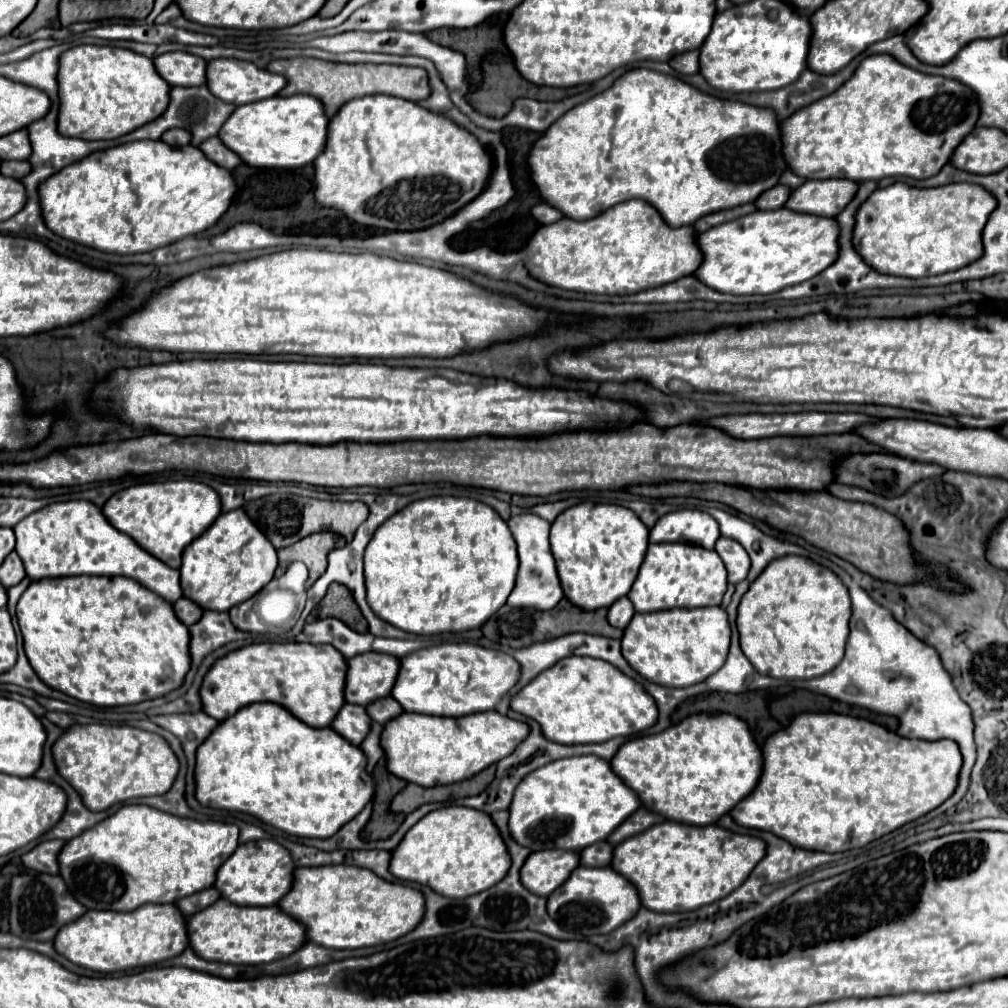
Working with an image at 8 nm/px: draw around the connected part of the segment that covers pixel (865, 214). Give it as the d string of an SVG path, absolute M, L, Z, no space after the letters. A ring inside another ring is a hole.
M894 182L892 186L878 188L872 196L860 206L856 214L854 228L854 248L866 260L866 264L874 266L874 270L892 276L906 278L924 278L936 276L944 272L952 272L964 268L966 264L978 260L984 254L982 246L982 230L996 208L996 198L978 184L946 184L938 188L914 188L904 182Z

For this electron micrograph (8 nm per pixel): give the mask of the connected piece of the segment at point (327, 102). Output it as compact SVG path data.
M288 58L288 60L272 60L268 70L274 74L282 74L288 80L288 86L280 92L282 96L292 94L310 94L322 100L326 114L332 118L338 110L360 96L368 94L390 94L400 96L406 100L426 100L430 96L428 72L424 68L410 68L410 66L392 66L392 64L334 64L316 58Z

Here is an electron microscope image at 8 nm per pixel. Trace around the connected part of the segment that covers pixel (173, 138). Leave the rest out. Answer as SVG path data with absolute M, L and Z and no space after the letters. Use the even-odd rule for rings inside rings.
M172 128L172 130L168 130L168 132L162 136L162 140L164 140L166 144L170 144L170 146L186 146L186 144L190 144L192 134L190 134L188 130L184 130L184 128Z

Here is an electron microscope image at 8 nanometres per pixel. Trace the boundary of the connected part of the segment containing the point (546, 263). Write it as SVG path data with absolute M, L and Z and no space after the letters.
M626 200L590 220L562 218L554 224L542 226L524 248L524 264L534 278L550 286L590 294L634 294L694 274L694 270L702 264L702 252L698 250L694 228L672 228L648 202Z

